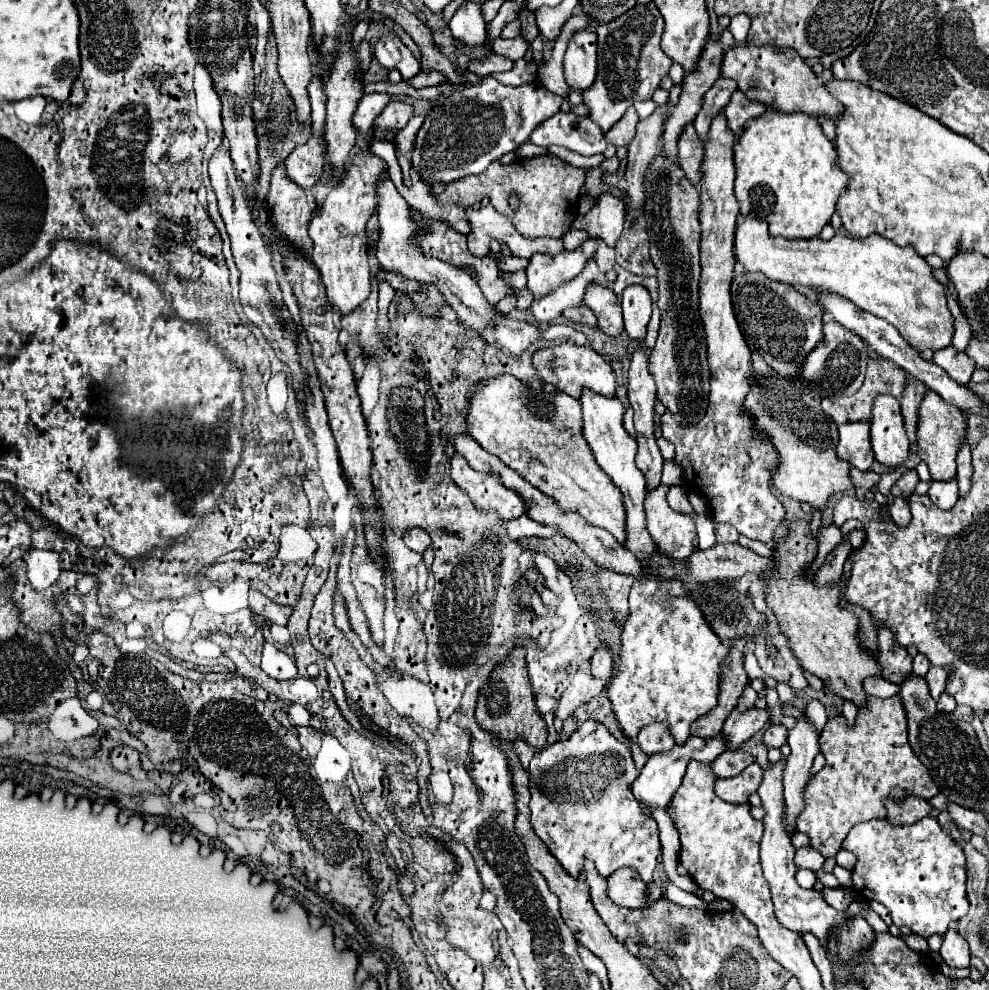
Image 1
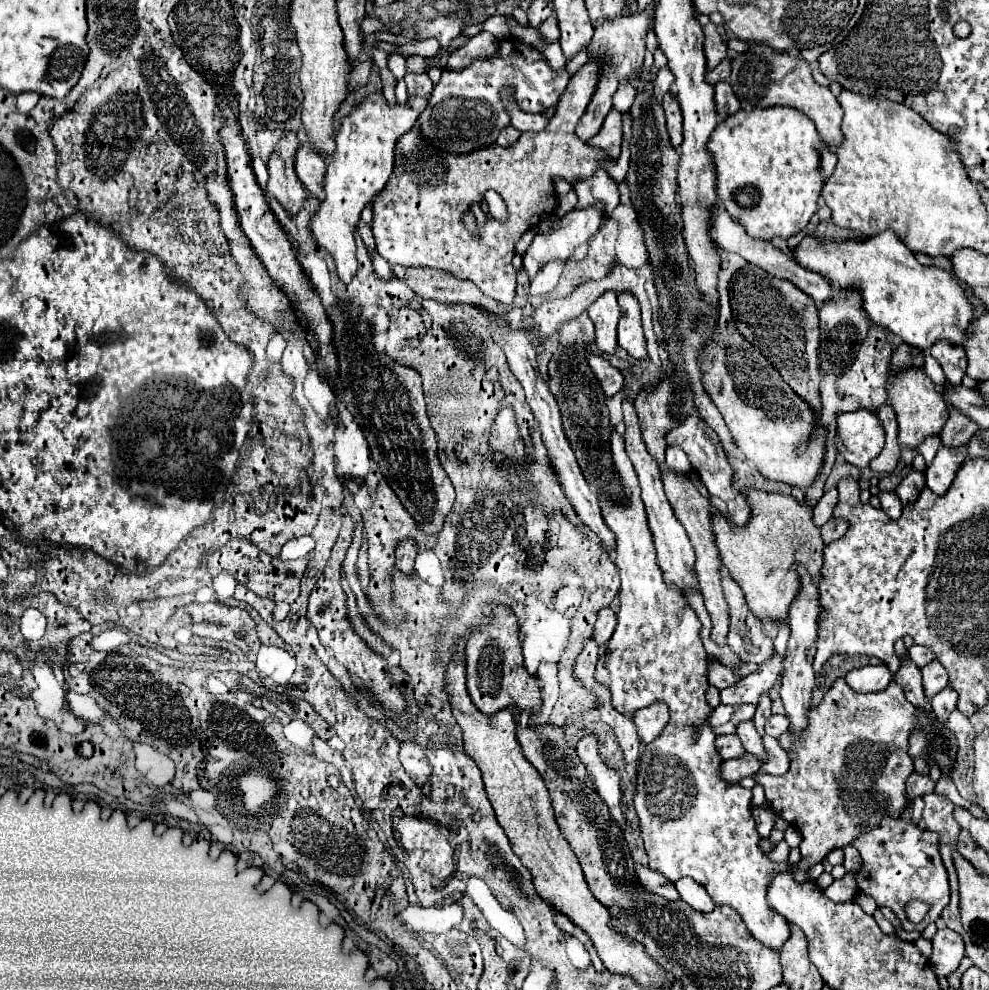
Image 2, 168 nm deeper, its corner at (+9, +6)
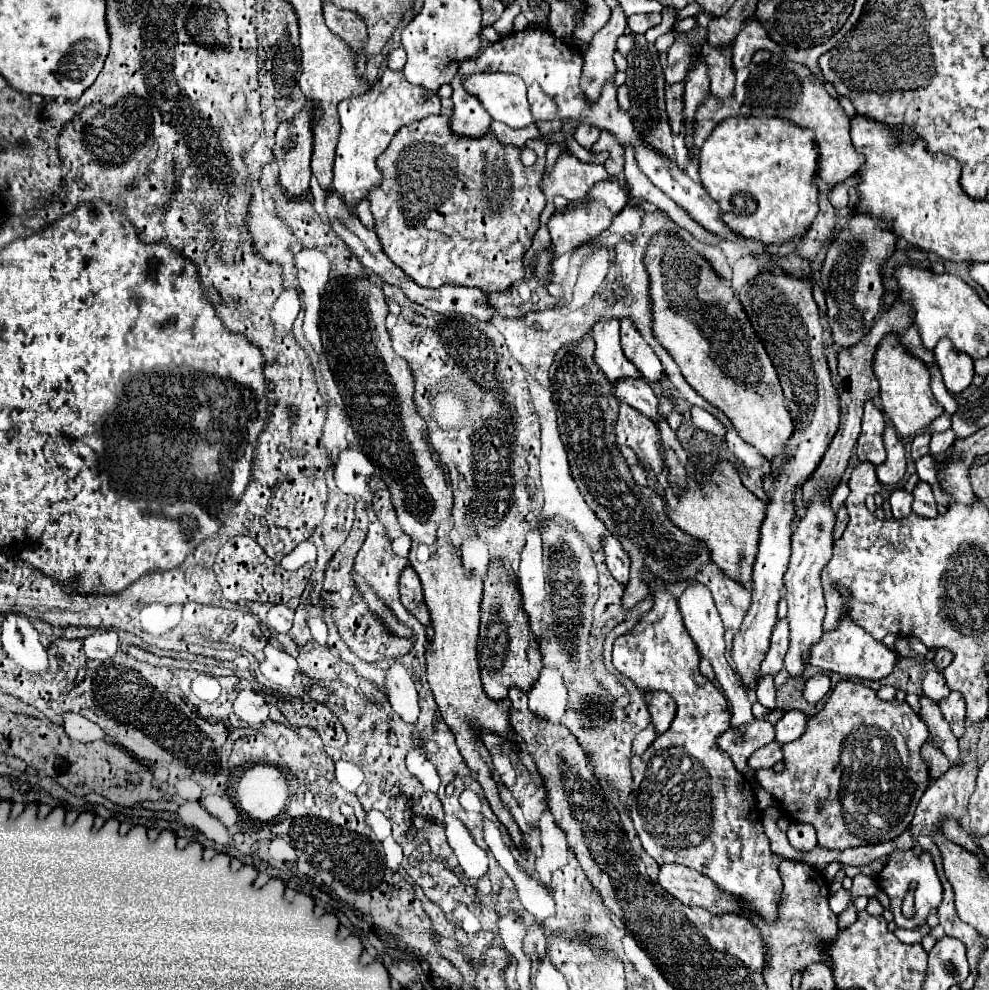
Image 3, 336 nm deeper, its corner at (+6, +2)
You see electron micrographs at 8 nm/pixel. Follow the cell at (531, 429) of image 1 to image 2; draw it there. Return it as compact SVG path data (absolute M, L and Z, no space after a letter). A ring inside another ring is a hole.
M503 408L493 424L493 432L489 436L489 442L493 448L511 454L515 458L521 458L525 454L525 448L521 444L521 436L513 418L513 408Z

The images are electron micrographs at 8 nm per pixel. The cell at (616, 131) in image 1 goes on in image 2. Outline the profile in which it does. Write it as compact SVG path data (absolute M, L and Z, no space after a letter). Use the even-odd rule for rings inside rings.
M611 110L603 122L603 128L599 130L597 136L593 136L587 144L605 150L613 160L619 158L621 154L621 142L623 142L623 132L621 132L621 112Z

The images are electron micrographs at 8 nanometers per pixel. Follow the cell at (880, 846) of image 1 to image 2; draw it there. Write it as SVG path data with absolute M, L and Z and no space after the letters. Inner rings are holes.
M907 816L885 818L879 830L861 834L853 842L853 846L861 852L863 858L863 868L857 872L859 890L871 896L879 908L881 906L891 908L897 920L901 922L903 930L921 932L927 928L927 924L935 922L941 916L949 898L949 882L947 882L945 866L939 856L937 834L931 834L929 830L921 830ZM911 900L923 900L931 906L931 910L919 924L909 922L905 916L905 906Z

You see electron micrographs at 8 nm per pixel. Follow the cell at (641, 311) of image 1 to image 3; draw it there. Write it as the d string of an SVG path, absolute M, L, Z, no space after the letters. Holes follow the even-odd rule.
M622 318L620 324L622 324L622 330L620 330L622 350L626 358L642 372L642 376L656 382L662 376L662 366L658 362L658 356L646 344L646 340L638 334L638 328L634 326L634 322L630 322L630 318Z

